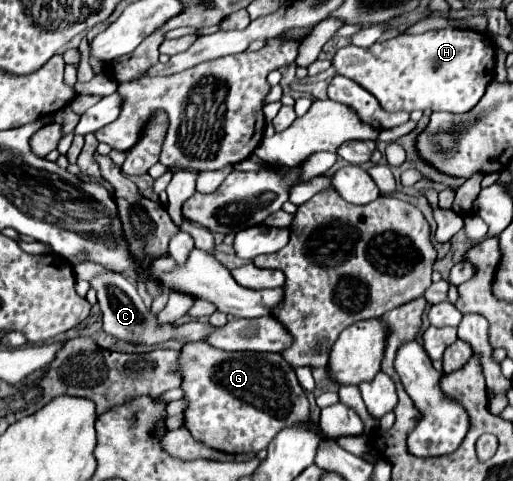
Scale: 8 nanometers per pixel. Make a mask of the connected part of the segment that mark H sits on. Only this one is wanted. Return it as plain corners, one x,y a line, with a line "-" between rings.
440,29
420,35
398,33
368,49
346,45
336,51
332,65
338,75
344,75
370,91
390,113
412,113
416,109
466,113
482,99
486,85
494,79
494,55
496,47
486,33

